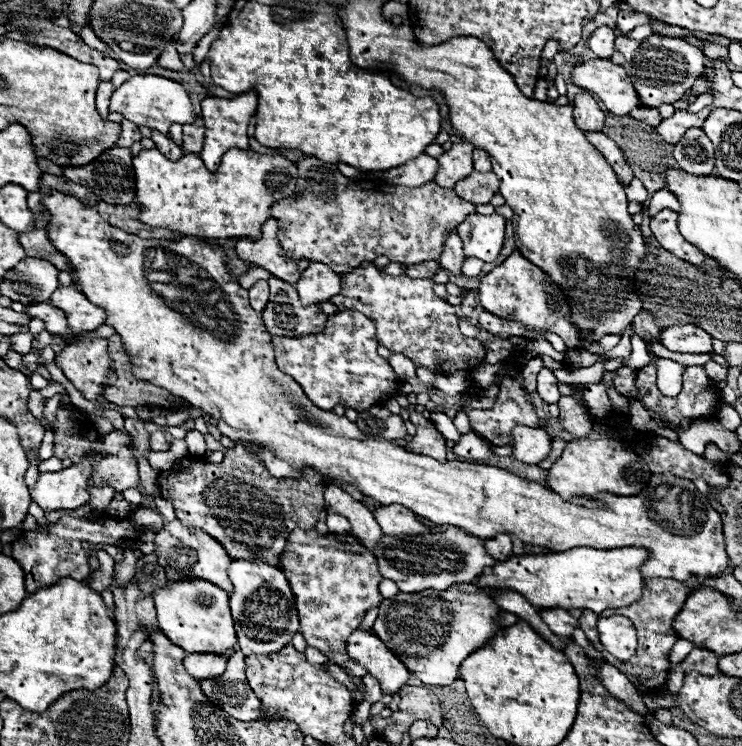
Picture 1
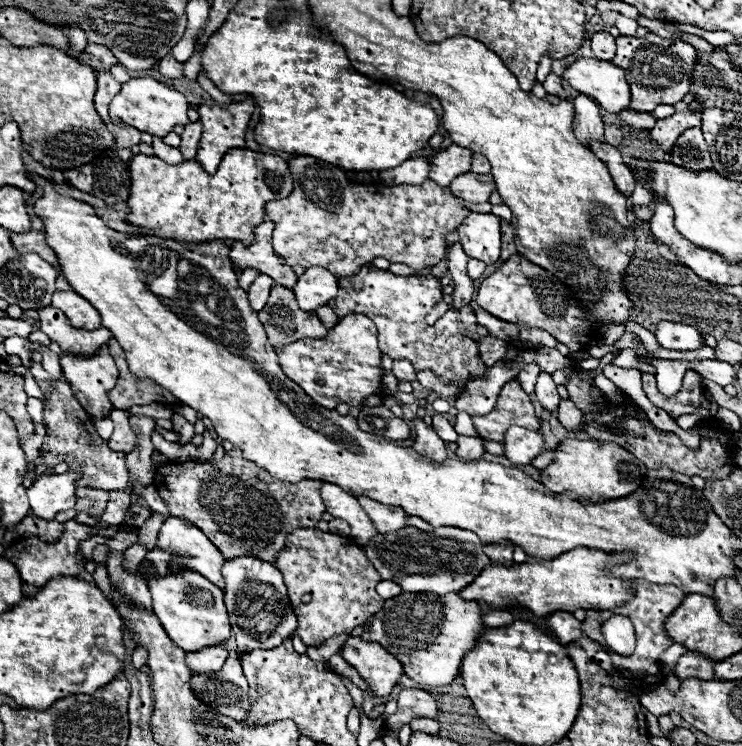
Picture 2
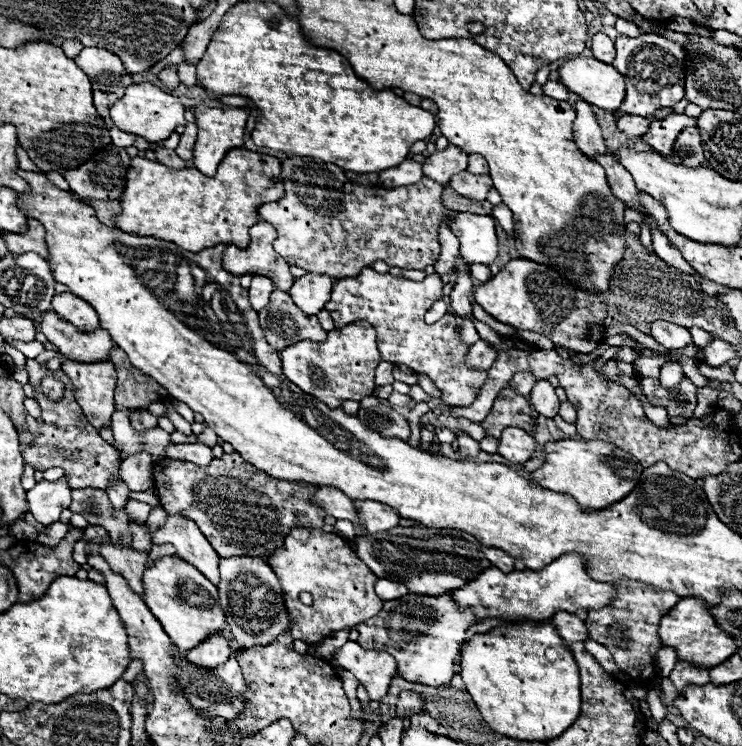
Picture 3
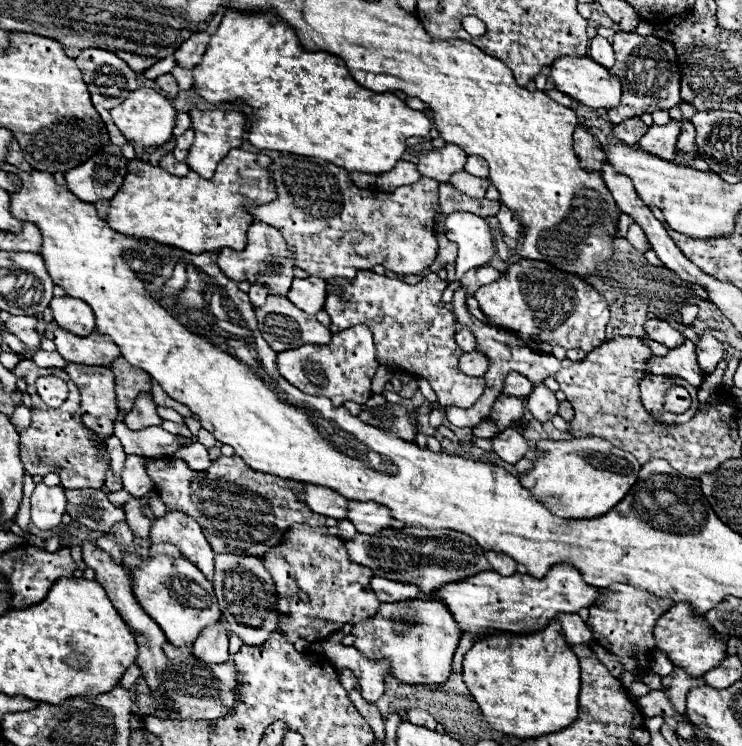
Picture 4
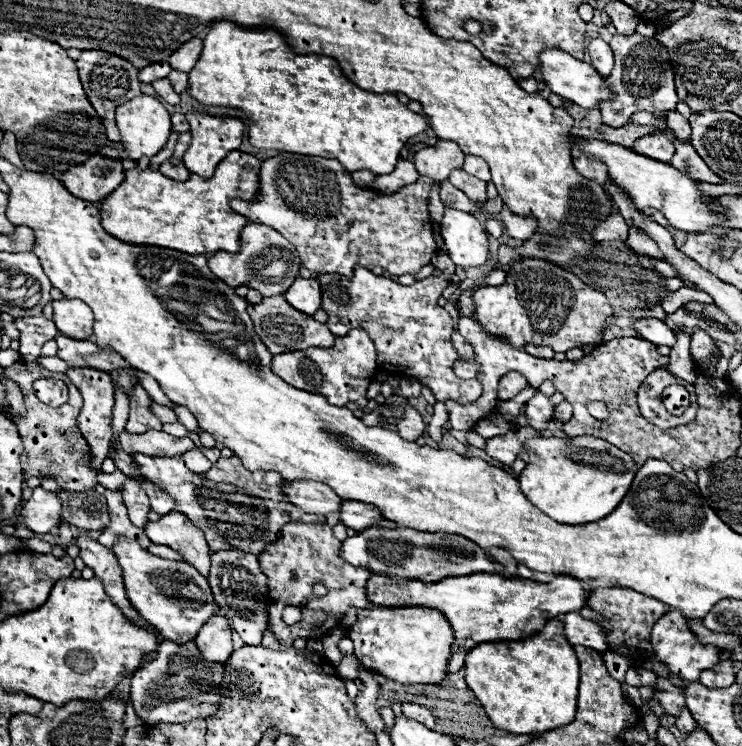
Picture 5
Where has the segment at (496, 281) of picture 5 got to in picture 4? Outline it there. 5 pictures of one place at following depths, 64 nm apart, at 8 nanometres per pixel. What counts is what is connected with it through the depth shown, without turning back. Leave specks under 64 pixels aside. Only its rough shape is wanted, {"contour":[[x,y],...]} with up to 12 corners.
{"contour":[[482,266],[476,270],[476,278],[482,284],[500,280],[502,272]]}

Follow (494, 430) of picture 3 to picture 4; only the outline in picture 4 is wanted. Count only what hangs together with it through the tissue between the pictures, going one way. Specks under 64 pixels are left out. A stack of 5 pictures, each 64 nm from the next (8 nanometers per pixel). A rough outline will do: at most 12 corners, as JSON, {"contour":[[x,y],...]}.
{"contour":[[498,396],[490,422],[498,428],[520,424],[524,402]]}

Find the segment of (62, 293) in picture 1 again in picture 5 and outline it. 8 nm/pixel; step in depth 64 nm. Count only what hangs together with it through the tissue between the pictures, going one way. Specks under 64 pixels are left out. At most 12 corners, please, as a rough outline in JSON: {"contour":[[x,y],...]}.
{"contour":[[54,300],[54,324],[74,340],[92,336],[92,310],[82,300]]}

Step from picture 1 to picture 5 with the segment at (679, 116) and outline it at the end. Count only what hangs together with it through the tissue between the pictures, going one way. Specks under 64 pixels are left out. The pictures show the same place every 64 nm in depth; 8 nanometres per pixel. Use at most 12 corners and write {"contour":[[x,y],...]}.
{"contour":[[674,134],[638,138],[632,152],[670,162],[674,154]]}

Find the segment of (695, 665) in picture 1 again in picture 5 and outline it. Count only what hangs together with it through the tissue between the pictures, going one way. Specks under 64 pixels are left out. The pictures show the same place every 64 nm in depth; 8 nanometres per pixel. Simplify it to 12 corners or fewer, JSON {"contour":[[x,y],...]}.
{"contour":[[658,678],[654,698],[664,714],[676,716],[684,706],[684,690]]}

